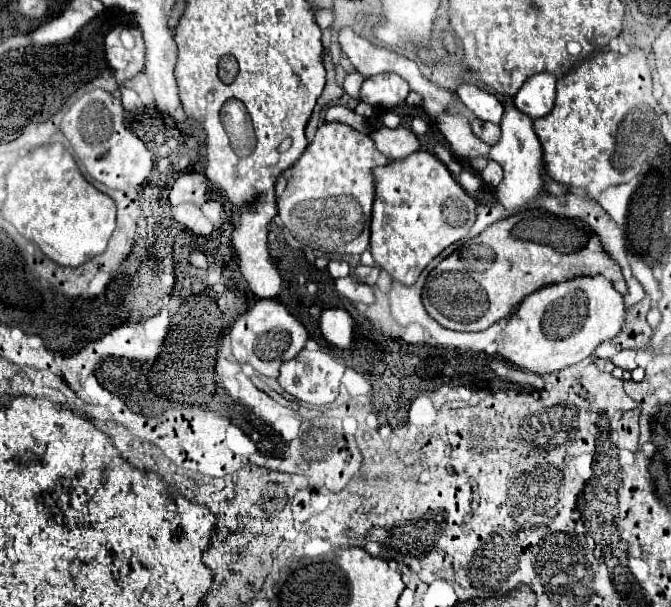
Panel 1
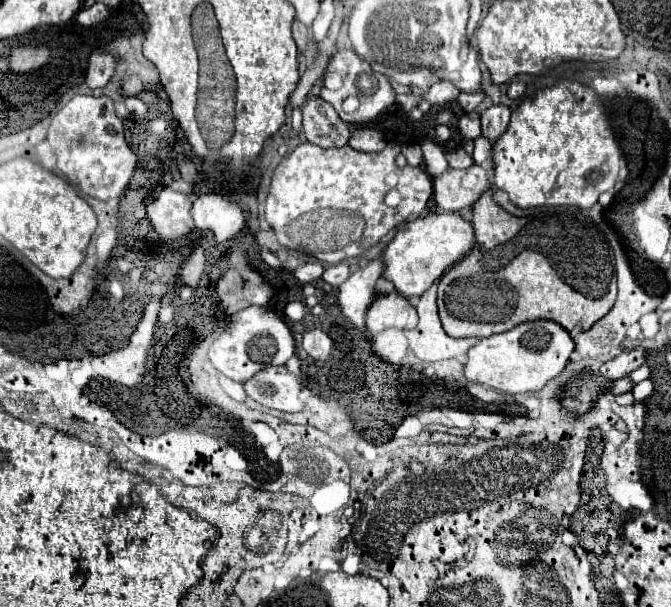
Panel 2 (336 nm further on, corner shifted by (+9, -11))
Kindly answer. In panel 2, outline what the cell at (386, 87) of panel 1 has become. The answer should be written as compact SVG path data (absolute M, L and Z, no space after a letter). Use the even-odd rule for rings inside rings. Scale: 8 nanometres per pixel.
M353 49L337 51L331 57L331 61L323 73L319 97L333 105L333 109L337 111L341 121L353 123L353 125L363 125L363 123L373 121L383 109L387 109L389 105L395 103L395 91L393 91L391 83L387 79L371 81L369 63L359 59L359 55Z

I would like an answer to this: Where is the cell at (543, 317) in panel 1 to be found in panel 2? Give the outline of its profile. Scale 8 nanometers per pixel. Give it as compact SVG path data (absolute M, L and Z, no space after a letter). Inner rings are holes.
M531 321L513 327L507 333L499 333L481 339L469 349L465 363L467 381L503 391L503 393L527 393L541 391L549 379L555 379L567 365L573 353L573 339L569 333L553 321Z

